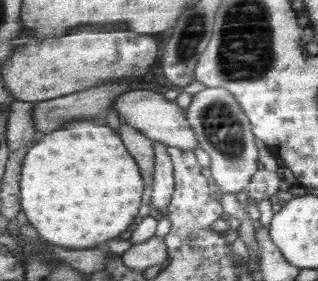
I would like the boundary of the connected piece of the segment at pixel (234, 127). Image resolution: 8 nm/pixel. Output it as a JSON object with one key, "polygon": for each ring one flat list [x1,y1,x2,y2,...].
{"polygon":[[207,87,193,96,192,105,185,111,198,134,200,146,211,156,210,170,214,183,225,194,247,191,260,171,261,154,255,140,254,124,236,96,225,87]]}

